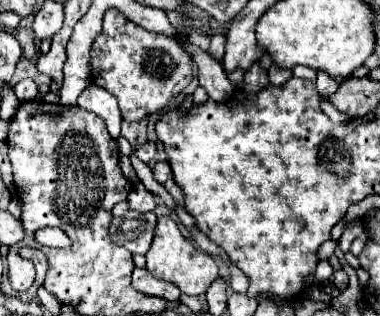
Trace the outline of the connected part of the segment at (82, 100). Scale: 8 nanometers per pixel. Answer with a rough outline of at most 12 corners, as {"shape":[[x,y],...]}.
{"shape":[[89,83],[77,107],[99,115],[113,139],[121,135],[117,99]]}

